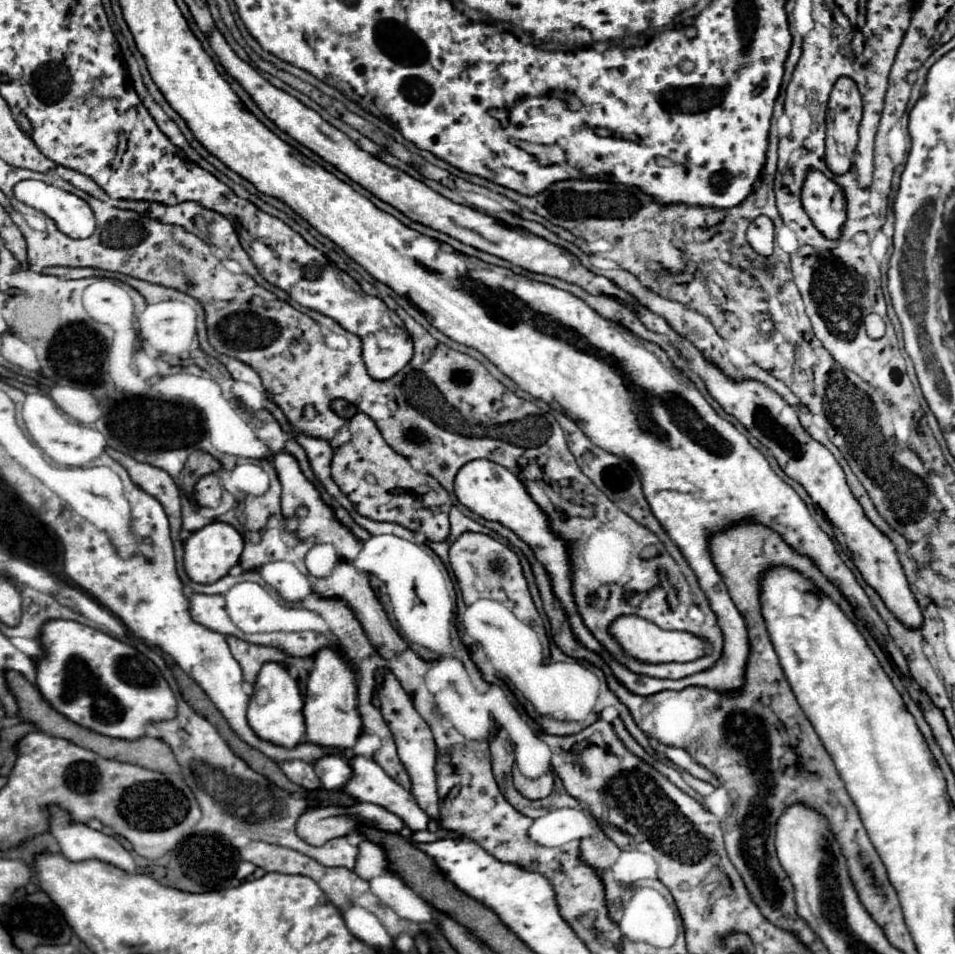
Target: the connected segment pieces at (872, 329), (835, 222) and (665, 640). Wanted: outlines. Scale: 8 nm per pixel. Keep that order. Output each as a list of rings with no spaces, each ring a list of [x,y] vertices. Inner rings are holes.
[[[870,313],[864,317],[864,327],[866,327],[868,337],[872,337],[872,339],[880,339],[886,333],[886,325],[884,325],[882,317],[876,313]]]
[[[810,171],[802,187],[802,205],[826,239],[840,239],[846,221],[846,197],[840,185],[820,171]]]
[[[620,617],[612,627],[610,627],[612,635],[618,639],[618,643],[622,643],[624,651],[640,661],[646,663],[666,663],[666,661],[696,661],[704,655],[708,655],[710,651],[710,643],[708,639],[688,633],[688,631],[664,631],[660,627],[656,627],[654,623],[642,619],[642,617]]]

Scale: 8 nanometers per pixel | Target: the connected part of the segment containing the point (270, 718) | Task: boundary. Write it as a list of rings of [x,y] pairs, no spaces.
[[[264,663],[254,683],[254,693],[248,707],[248,723],[250,727],[254,727],[256,735],[262,739],[270,739],[272,743],[278,743],[282,747],[294,747],[294,743],[300,743],[306,733],[302,707],[304,699],[300,695],[298,681],[288,673],[288,669],[282,663]]]

